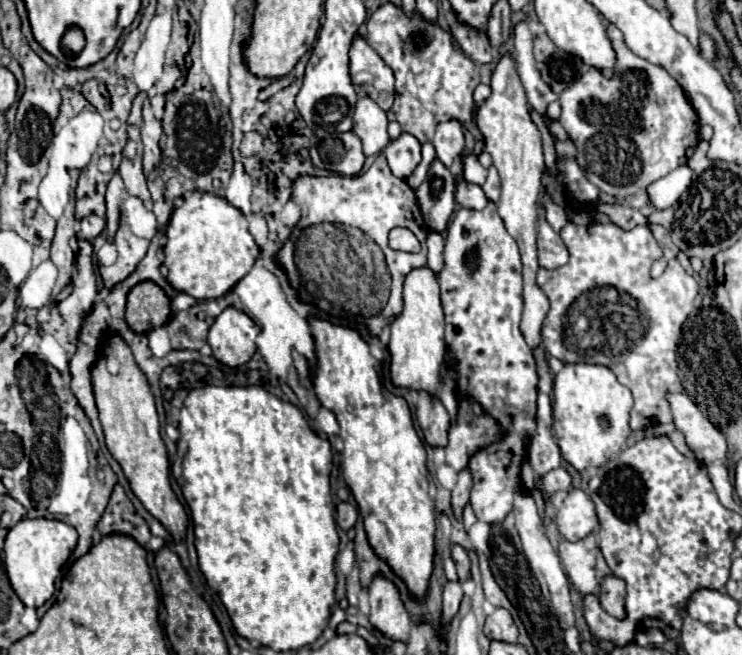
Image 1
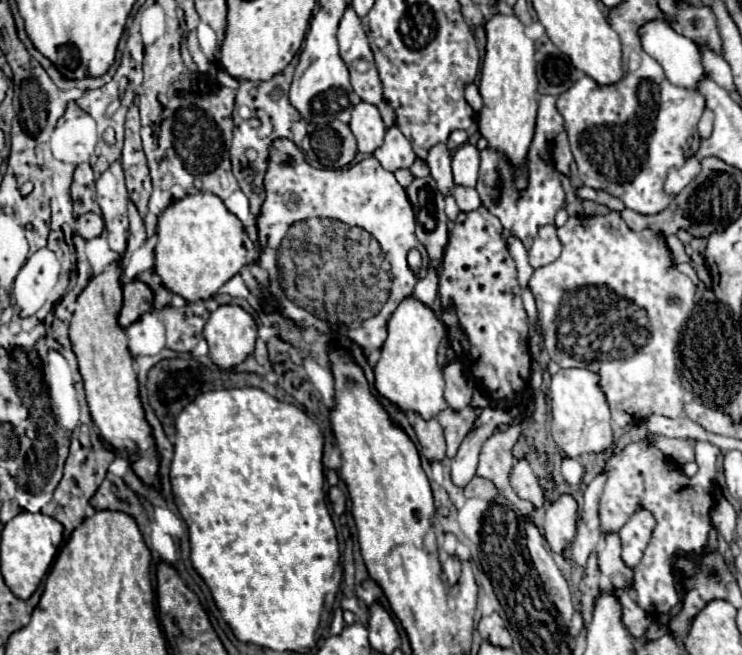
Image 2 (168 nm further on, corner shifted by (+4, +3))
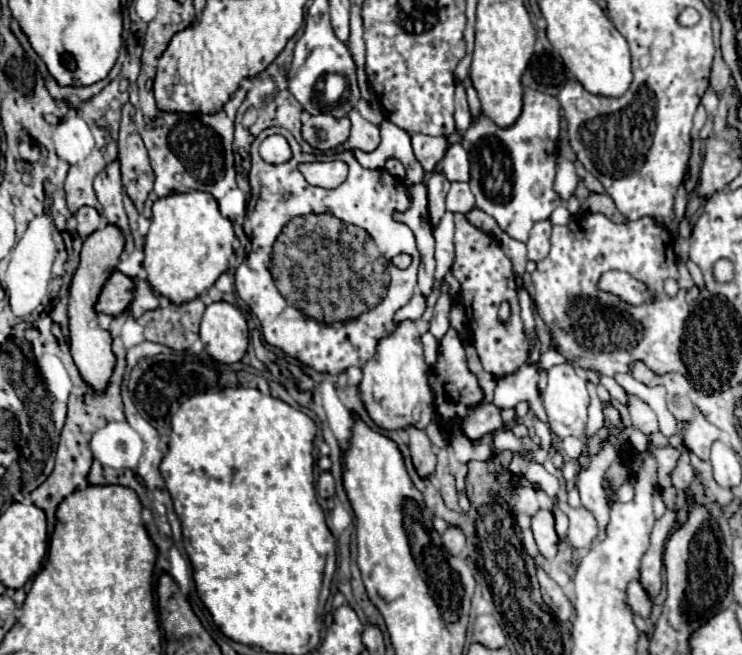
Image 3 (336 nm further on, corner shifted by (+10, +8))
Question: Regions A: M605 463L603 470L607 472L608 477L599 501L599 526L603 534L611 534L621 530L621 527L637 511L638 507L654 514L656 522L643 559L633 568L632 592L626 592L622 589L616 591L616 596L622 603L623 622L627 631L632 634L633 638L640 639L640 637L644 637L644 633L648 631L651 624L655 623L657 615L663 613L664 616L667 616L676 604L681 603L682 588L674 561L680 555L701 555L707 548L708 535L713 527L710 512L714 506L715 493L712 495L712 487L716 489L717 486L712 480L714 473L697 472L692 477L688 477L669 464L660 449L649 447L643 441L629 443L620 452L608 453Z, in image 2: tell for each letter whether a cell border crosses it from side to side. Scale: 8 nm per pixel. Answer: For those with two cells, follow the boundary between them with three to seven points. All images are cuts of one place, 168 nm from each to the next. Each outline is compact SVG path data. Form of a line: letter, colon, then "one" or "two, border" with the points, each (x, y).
A: two, border (632, 592), (631, 594), (635, 602), (655, 617)

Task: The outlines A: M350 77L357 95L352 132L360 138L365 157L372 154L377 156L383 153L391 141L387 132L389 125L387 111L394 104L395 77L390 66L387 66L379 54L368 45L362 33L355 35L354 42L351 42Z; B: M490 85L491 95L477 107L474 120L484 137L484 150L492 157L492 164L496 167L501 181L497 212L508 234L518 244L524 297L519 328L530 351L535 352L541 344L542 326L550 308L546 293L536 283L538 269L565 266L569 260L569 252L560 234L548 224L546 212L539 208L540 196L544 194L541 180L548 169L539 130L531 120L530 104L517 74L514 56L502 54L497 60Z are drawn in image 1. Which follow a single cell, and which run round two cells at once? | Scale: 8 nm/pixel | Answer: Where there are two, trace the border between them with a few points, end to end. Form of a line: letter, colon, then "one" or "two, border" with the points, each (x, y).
A: two, border (357, 97), (369, 96), (386, 111)
B: two, border (539, 208), (536, 218), (536, 255), (540, 266)

